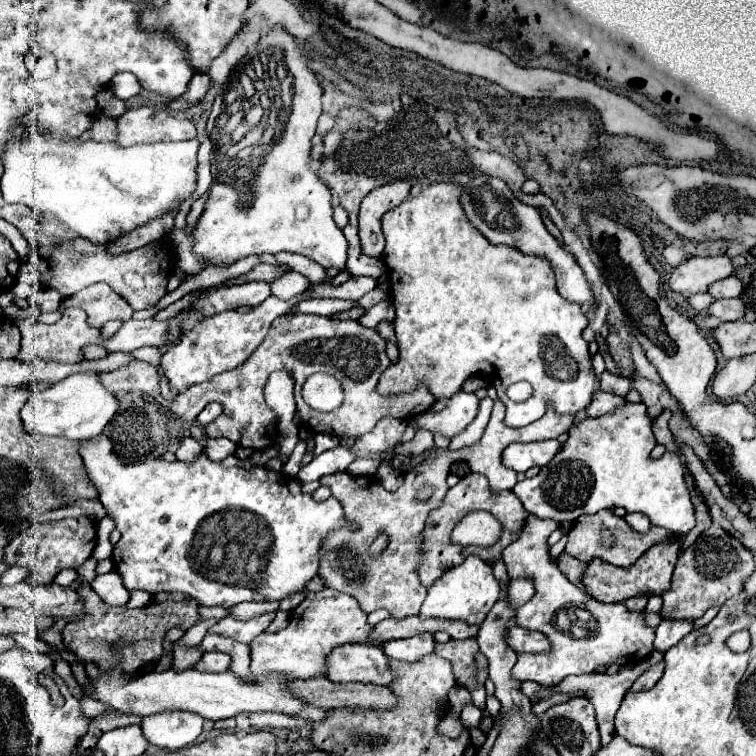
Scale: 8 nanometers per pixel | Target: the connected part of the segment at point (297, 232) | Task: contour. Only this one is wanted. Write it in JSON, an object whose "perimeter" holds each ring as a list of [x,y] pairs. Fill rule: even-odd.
{"perimeter":[[[284,28],[270,30],[260,38],[256,48],[248,52],[246,60],[240,62],[240,68],[232,74],[232,80],[228,80],[224,104],[222,116],[208,118],[208,136],[214,144],[212,186],[210,198],[194,232],[194,254],[206,258],[212,266],[226,266],[244,256],[264,252],[278,254],[286,250],[304,254],[322,268],[336,266],[346,270],[348,244],[332,218],[330,190],[310,170],[312,138],[316,132],[316,122],[322,114],[322,88],[318,86],[314,72],[308,68],[306,50],[294,44],[294,38]],[[256,106],[260,108],[258,118],[248,120],[248,114]]]}

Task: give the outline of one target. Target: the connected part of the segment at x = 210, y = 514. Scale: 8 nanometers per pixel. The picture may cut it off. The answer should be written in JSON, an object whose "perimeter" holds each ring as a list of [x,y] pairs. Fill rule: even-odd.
{"perimeter":[[[106,434],[82,440],[78,452],[90,480],[100,492],[100,502],[116,520],[116,528],[122,534],[114,546],[112,560],[128,590],[146,590],[150,594],[184,592],[202,606],[282,600],[292,592],[302,592],[304,584],[316,576],[322,538],[346,524],[340,502],[334,498],[316,504],[310,494],[302,494],[300,482],[294,476],[254,466],[250,460],[240,460],[238,456],[214,462],[202,454],[194,464],[180,460],[124,464],[118,460]]]}

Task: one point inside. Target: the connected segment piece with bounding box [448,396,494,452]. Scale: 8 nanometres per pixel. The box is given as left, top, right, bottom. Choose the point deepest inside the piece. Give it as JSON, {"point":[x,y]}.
{"point":[473,433]}

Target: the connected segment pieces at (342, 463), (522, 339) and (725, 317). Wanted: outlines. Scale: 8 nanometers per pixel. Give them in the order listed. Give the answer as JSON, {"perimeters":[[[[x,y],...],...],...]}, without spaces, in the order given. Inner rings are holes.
{"perimeters":[[[[338,446],[334,450],[326,450],[320,456],[314,456],[312,462],[308,462],[306,466],[300,468],[300,472],[296,474],[296,478],[300,482],[320,480],[324,474],[344,472],[352,460],[354,460],[354,454],[350,452],[350,448],[348,446]]],[[[438,182],[432,184],[428,188],[424,188],[418,196],[414,198],[406,198],[400,206],[396,206],[394,210],[386,212],[382,218],[382,232],[386,236],[386,248],[384,248],[384,262],[388,268],[388,282],[390,282],[390,298],[392,304],[396,308],[396,340],[398,340],[398,360],[392,362],[384,374],[380,376],[380,382],[376,386],[380,396],[394,396],[394,394],[402,394],[402,392],[412,392],[418,386],[430,386],[430,392],[436,400],[442,398],[450,398],[452,394],[460,392],[464,380],[468,376],[474,376],[476,372],[483,370],[488,376],[488,380],[492,380],[494,386],[498,388],[498,396],[502,398],[504,406],[506,406],[506,424],[508,426],[526,426],[532,424],[534,420],[542,418],[544,412],[548,410],[548,406],[552,404],[556,412],[564,412],[564,414],[576,414],[580,410],[584,410],[590,400],[592,394],[598,390],[596,388],[596,376],[592,372],[592,356],[588,354],[588,342],[584,342],[582,338],[582,330],[588,324],[588,318],[582,314],[582,308],[578,304],[568,304],[568,300],[564,300],[558,292],[556,292],[556,278],[554,272],[548,264],[548,260],[540,260],[540,256],[528,256],[522,254],[520,250],[514,250],[510,246],[498,246],[498,244],[490,244],[466,218],[464,210],[460,208],[460,196],[462,196],[462,186],[460,184],[452,184],[452,182]],[[526,380],[534,386],[534,394],[532,398],[528,398],[528,402],[512,402],[506,396],[506,388],[514,382]]],[[[714,300],[708,306],[708,314],[720,318],[722,322],[734,322],[742,318],[744,304],[740,304],[740,300]]]]}

